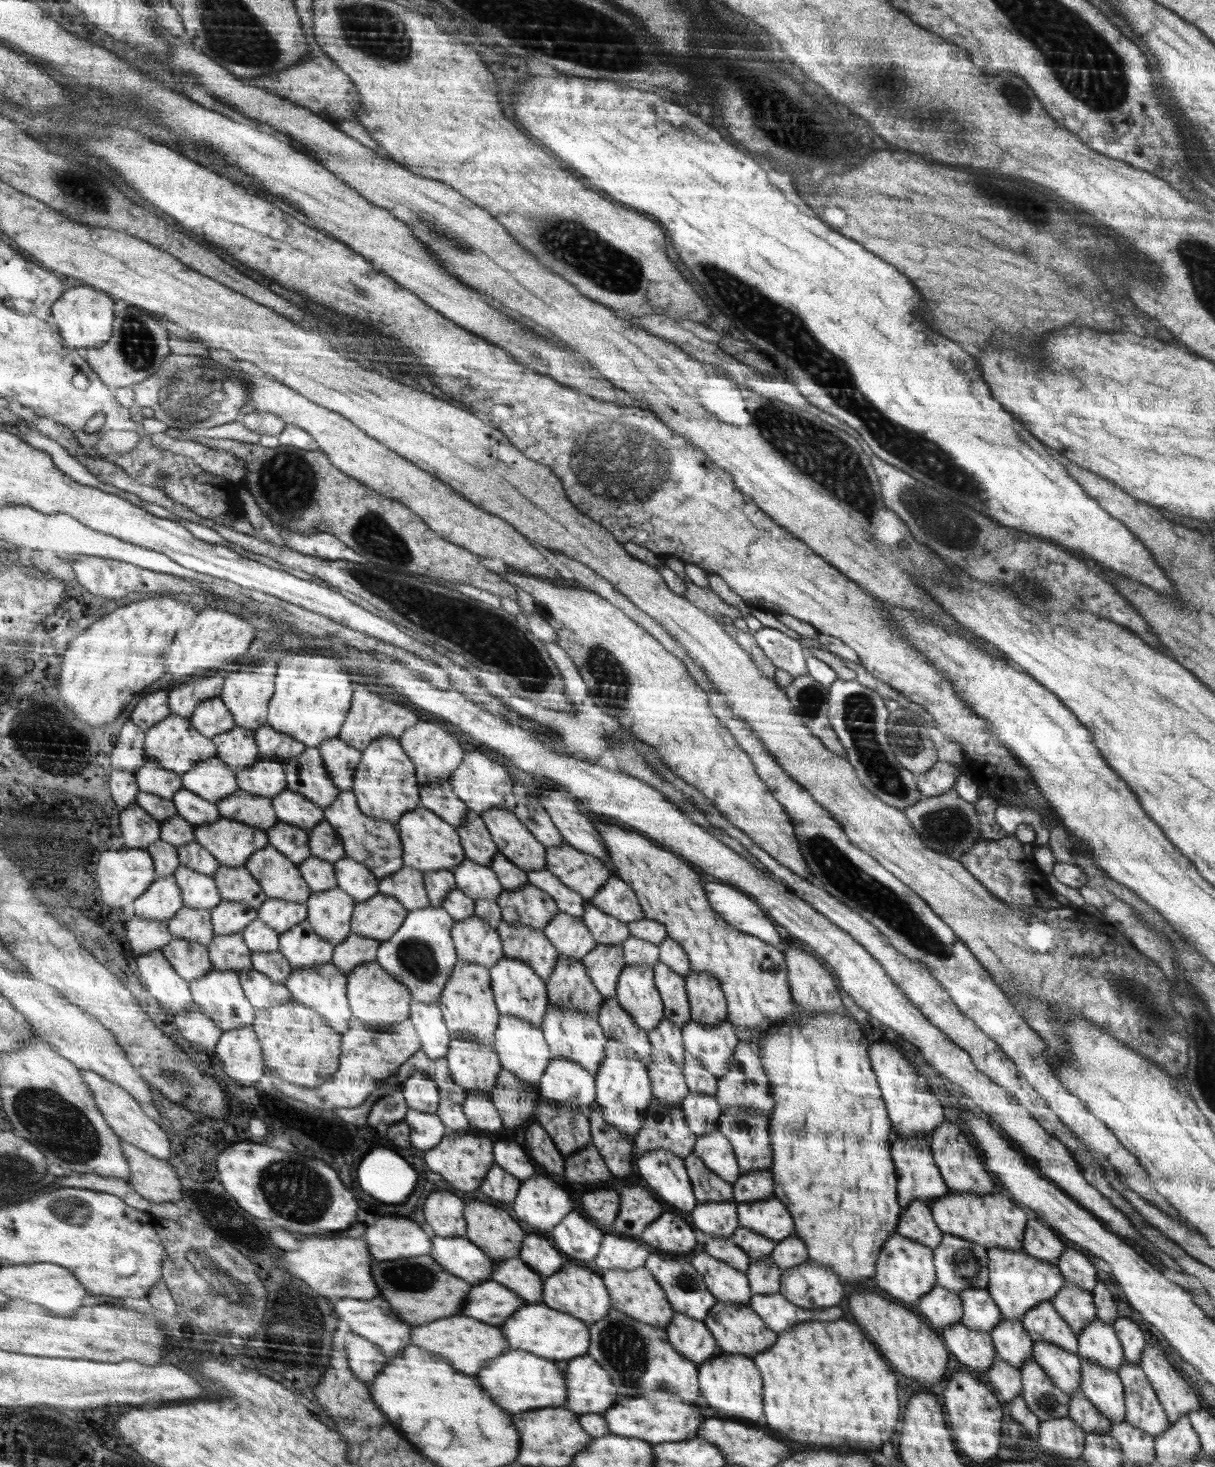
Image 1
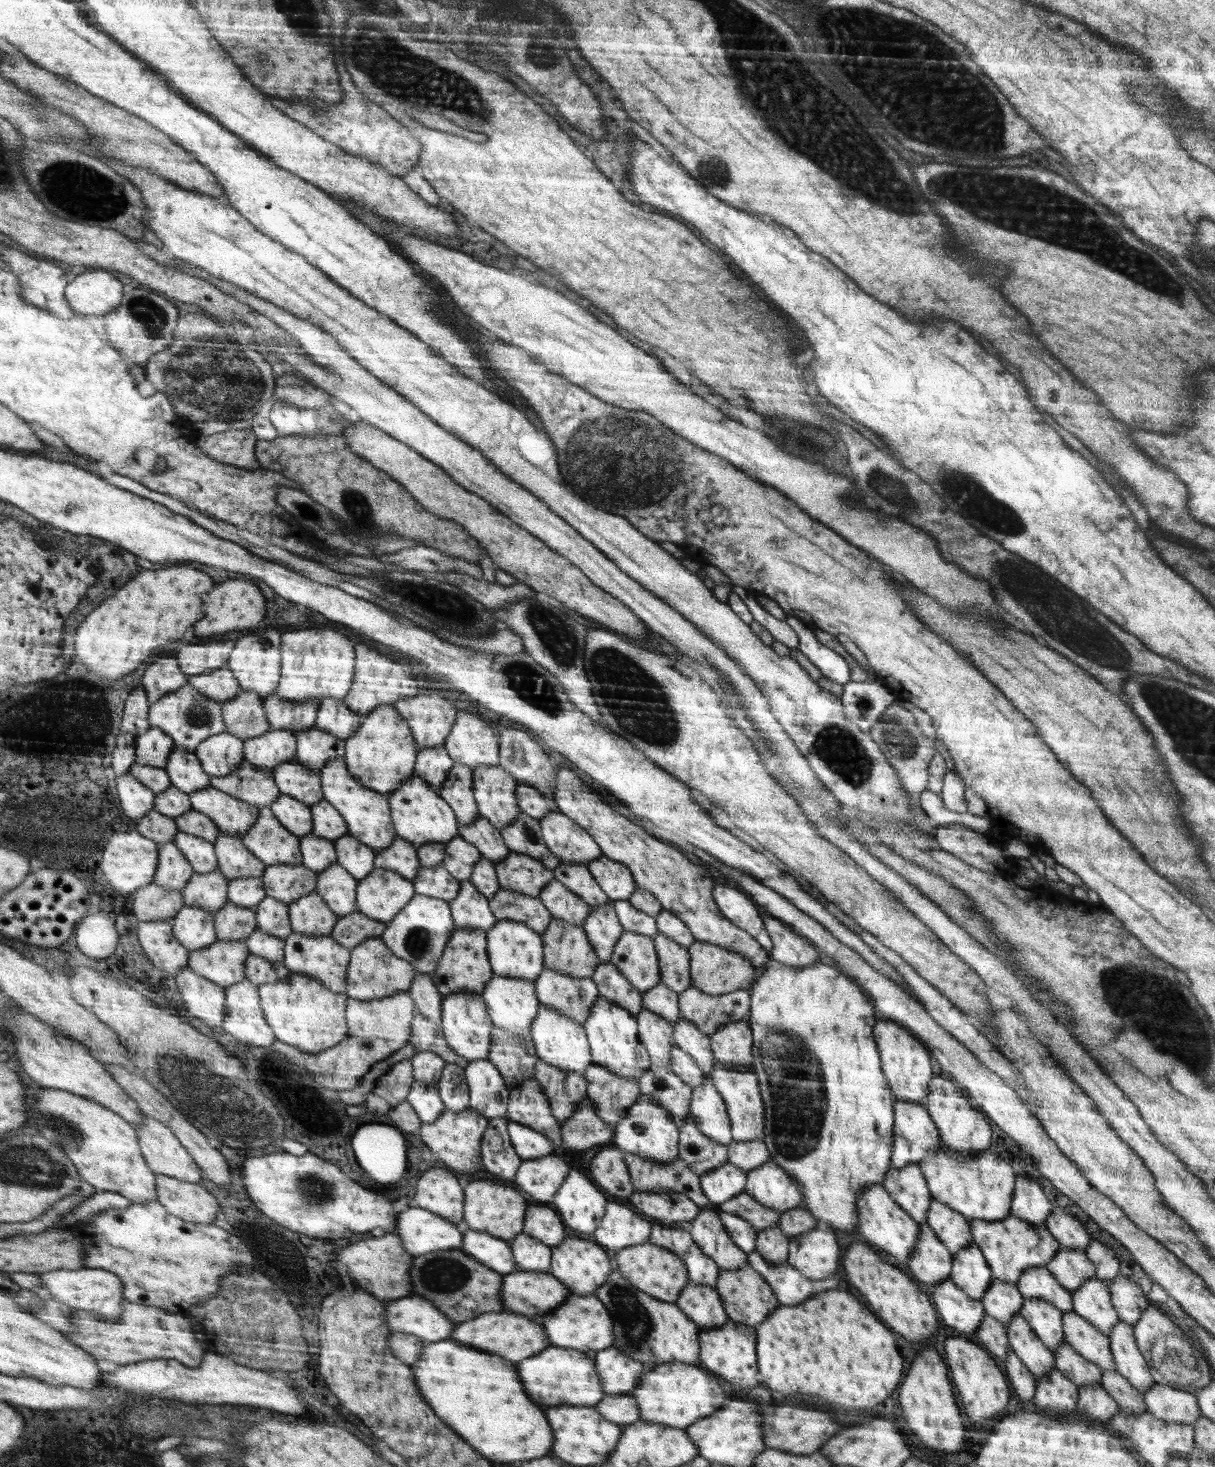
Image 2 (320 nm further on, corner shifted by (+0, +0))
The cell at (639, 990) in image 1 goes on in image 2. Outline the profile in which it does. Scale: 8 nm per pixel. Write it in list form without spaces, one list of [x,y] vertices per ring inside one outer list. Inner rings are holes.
[[[624,931],[612,954],[611,964],[618,968],[644,994],[662,982],[654,938],[636,931]]]

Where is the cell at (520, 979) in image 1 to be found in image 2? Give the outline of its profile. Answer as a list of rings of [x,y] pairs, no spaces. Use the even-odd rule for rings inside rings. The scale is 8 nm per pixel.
[[[499,918],[487,933],[487,951],[494,975],[534,981],[544,972],[543,940],[540,934],[526,923]]]

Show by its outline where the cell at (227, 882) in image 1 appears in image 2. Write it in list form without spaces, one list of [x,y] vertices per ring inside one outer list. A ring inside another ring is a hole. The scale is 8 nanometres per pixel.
[[[221,834],[221,838],[215,843],[220,868],[229,882],[237,878],[258,877],[266,872],[264,862],[256,858],[252,851],[248,851],[241,840],[242,838],[230,834]]]

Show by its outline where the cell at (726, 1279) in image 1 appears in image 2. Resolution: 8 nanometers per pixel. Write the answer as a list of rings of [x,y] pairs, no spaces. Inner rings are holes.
[[[718,1206],[703,1208],[688,1228],[696,1244],[717,1262],[721,1272],[736,1270],[748,1265],[750,1257],[734,1244],[720,1220],[719,1211]]]

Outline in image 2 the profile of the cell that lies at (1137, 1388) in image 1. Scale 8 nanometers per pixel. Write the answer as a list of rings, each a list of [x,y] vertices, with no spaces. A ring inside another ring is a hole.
[[[1118,1321],[1110,1334],[1111,1351],[1115,1357],[1116,1371],[1124,1375],[1142,1394],[1155,1380],[1145,1358],[1138,1350],[1133,1328]]]

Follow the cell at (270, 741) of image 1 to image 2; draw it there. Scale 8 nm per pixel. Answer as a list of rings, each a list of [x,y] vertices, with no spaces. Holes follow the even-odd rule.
[[[269,694],[263,699],[265,715],[272,729],[292,731],[298,736],[301,730],[314,726],[317,717],[318,699],[292,702]]]

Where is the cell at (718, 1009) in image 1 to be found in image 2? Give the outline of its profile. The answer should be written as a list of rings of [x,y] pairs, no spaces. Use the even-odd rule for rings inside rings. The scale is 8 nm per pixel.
[[[694,941],[688,948],[691,954],[691,984],[711,995],[731,993],[738,989],[748,989],[757,974],[754,966],[736,951],[718,946],[716,943]]]

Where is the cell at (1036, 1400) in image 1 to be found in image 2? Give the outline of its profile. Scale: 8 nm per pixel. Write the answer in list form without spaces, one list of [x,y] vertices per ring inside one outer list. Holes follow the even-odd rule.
[[[1021,1315],[1012,1318],[1006,1330],[1011,1349],[1036,1380],[1056,1370],[1055,1353],[1038,1339]]]

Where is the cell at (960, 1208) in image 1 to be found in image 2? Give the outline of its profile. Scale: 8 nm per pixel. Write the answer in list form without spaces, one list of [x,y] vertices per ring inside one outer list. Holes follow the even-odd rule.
[[[940,1144],[935,1155],[920,1161],[917,1165],[921,1168],[926,1179],[932,1199],[938,1199],[945,1205],[960,1211],[960,1214],[963,1214],[968,1220],[978,1219],[994,1222],[1002,1220],[1011,1214],[1012,1192],[1015,1192],[1014,1180],[1016,1180],[1016,1176],[1014,1176],[1012,1168],[1010,1168],[1010,1162],[1004,1160],[992,1147],[988,1147],[971,1159],[959,1161],[953,1157],[951,1150],[946,1145]]]

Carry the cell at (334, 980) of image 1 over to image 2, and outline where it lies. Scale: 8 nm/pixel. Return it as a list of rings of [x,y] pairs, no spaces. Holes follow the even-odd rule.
[[[290,933],[284,939],[284,966],[294,974],[320,981],[332,991],[344,993],[347,989],[347,969],[350,968],[351,950],[336,942],[331,935],[316,936]]]

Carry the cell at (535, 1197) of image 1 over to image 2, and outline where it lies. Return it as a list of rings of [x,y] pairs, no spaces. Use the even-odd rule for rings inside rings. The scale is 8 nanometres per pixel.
[[[556,1155],[523,1160],[512,1184],[520,1186],[540,1204],[551,1204],[560,1185],[566,1180],[568,1164]]]

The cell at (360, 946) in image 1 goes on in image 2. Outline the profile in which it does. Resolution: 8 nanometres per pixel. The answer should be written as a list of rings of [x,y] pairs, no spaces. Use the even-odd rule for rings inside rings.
[[[357,910],[339,917],[334,932],[330,935],[336,942],[352,950],[369,938],[380,937],[387,923],[370,918]]]

